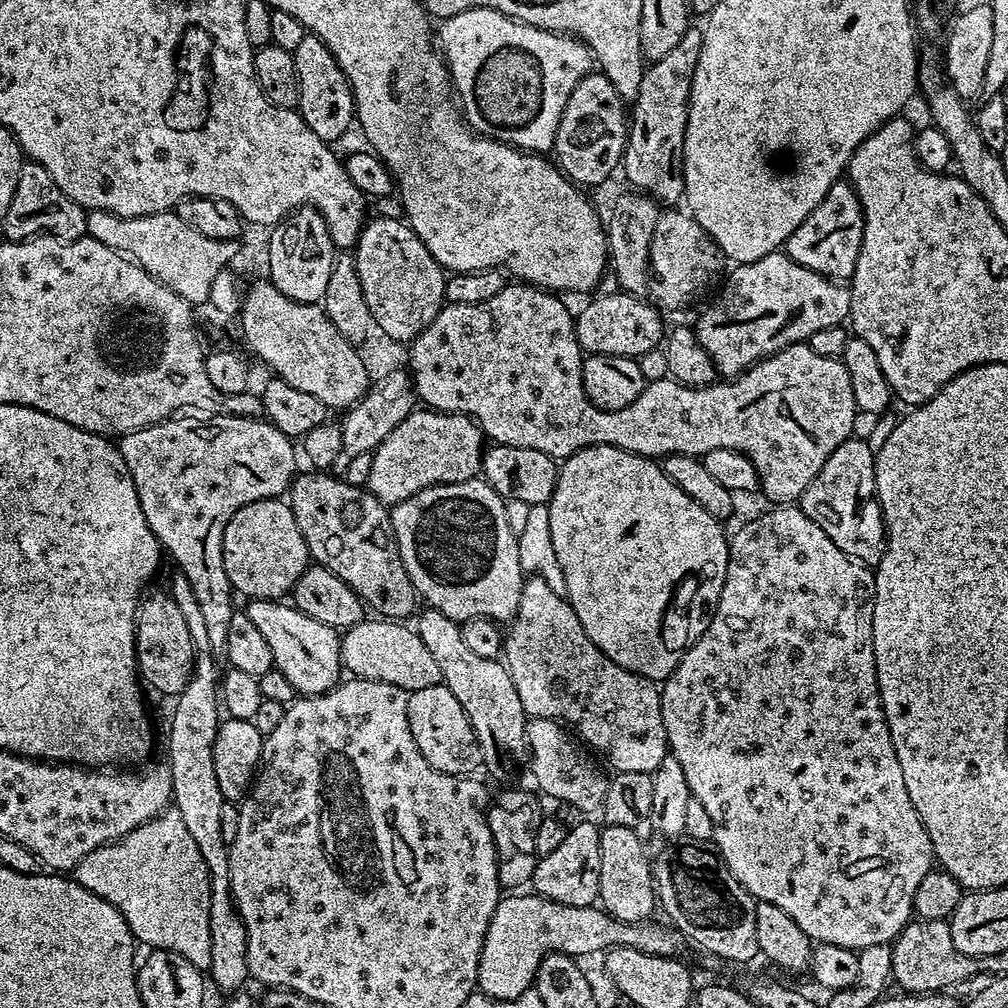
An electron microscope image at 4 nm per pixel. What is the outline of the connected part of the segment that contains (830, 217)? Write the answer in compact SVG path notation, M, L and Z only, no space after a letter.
M841 178L834 186L830 186L826 198L822 198L822 202L810 210L806 222L802 222L802 226L790 234L786 251L790 258L794 258L794 262L798 262L798 266L806 266L806 270L814 270L837 282L848 282L856 269L863 237L864 211L860 199L851 183Z

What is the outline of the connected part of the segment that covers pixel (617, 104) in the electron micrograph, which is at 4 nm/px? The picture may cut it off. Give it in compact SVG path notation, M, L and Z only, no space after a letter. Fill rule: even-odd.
M599 70L589 72L570 94L558 122L554 157L559 171L576 186L600 184L610 179L612 171L621 167L629 127L630 116L626 111L626 102L618 90L614 90L610 78L606 78Z

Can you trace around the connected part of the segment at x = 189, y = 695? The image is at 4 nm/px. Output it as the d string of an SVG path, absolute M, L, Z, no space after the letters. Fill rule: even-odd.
M179 574L173 575L170 595L172 601L182 613L182 619L190 629L190 638L196 647L196 665L193 668L192 678L186 690L175 697L176 709L172 712L172 725L168 728L168 757L166 763L172 775L171 803L182 814L182 823L190 835L194 837L194 843L202 853L202 858L208 867L210 878L210 980L224 991L224 994L232 994L245 987L244 980L249 979L248 963L246 962L246 928L242 918L238 914L236 904L232 901L232 887L230 886L230 862L228 861L229 841L222 838L222 806L226 803L222 794L222 786L218 786L218 774L214 770L214 742L220 729L222 719L222 704L216 701L216 688L218 692L218 672L216 676L217 657L212 654L210 638L206 638L206 622L202 618L202 609L198 606L198 598L194 598L194 590L190 590L190 582Z

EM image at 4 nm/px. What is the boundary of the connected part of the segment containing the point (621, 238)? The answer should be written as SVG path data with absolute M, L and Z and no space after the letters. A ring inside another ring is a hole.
M629 192L616 204L610 224L606 226L609 244L609 259L615 279L621 291L632 295L643 295L649 287L650 248L656 229L656 222L661 214L659 203L645 193Z

